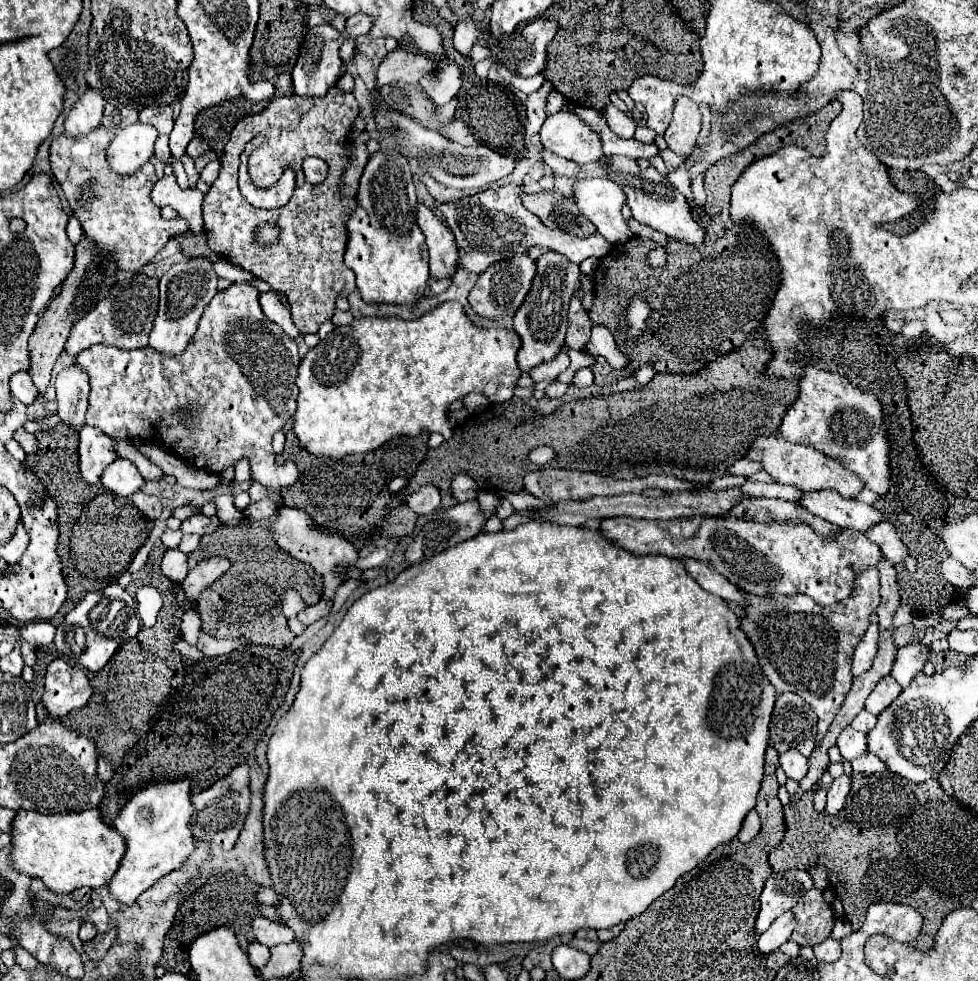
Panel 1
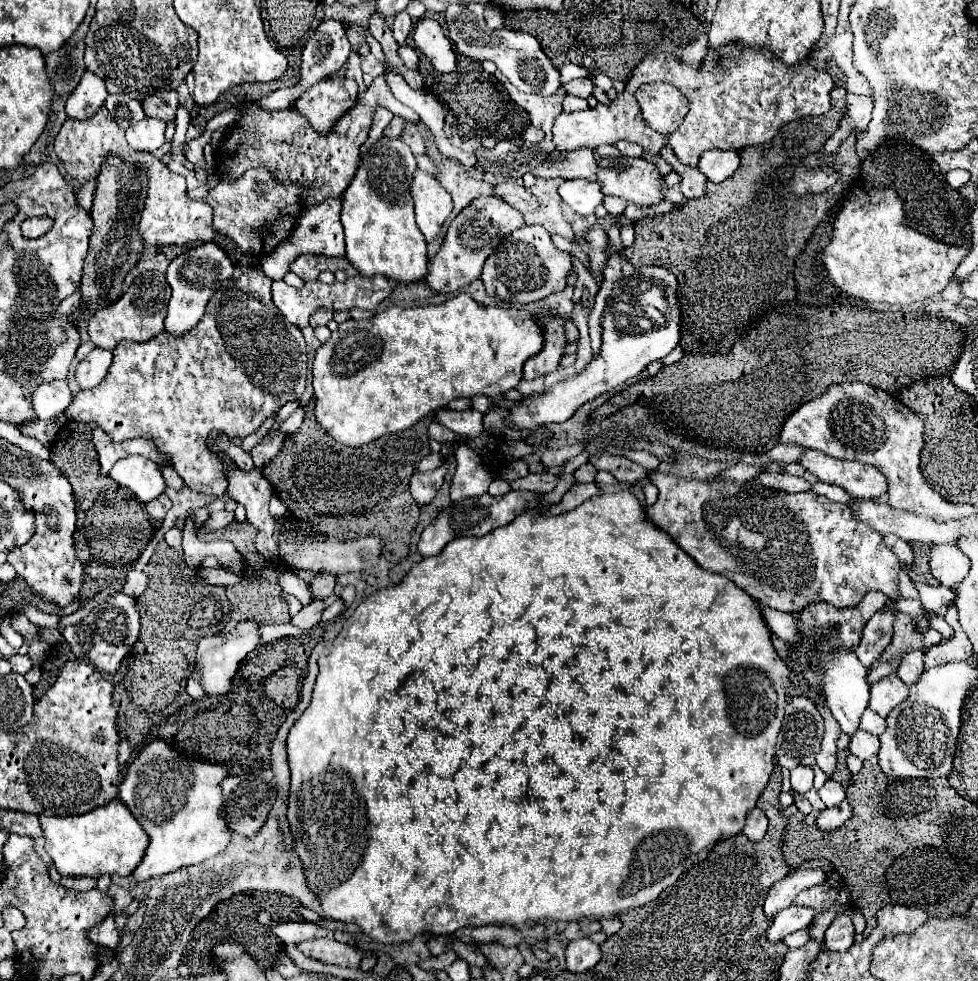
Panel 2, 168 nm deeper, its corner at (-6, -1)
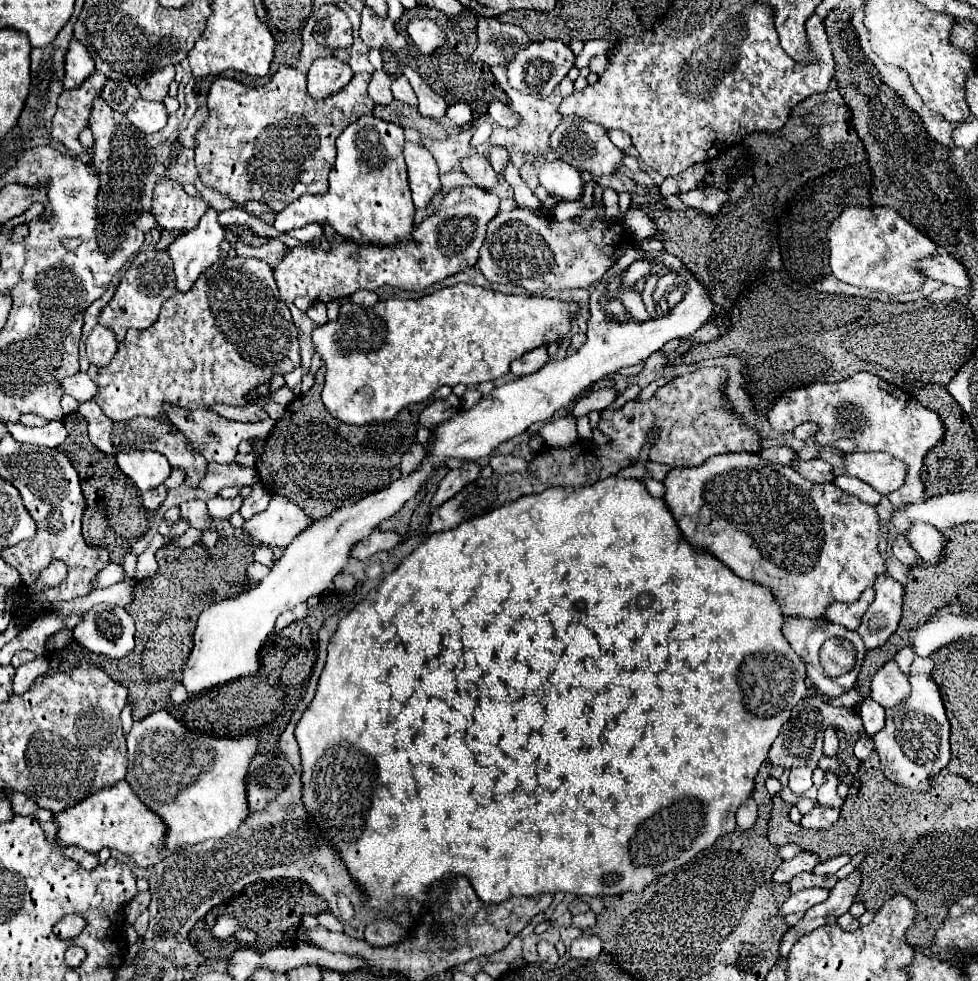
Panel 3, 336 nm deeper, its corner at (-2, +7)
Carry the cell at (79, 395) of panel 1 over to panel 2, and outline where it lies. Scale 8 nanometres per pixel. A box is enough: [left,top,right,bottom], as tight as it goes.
[76,347,112,389]

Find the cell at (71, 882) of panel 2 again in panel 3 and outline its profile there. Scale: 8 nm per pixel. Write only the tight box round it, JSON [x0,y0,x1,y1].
[60,847,98,871]

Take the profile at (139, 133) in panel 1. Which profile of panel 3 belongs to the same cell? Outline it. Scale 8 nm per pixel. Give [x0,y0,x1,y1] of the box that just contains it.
[126,99,168,135]

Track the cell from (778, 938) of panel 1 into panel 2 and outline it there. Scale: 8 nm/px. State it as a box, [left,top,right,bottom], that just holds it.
[768,905,814,941]

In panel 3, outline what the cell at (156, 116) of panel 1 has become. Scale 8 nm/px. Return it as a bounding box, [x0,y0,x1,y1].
[138,67,174,101]

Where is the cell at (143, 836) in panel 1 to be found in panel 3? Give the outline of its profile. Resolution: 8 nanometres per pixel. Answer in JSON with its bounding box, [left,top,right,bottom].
[126,711,258,849]

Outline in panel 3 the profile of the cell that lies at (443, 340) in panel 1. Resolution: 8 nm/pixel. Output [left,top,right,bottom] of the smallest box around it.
[312,283,576,425]

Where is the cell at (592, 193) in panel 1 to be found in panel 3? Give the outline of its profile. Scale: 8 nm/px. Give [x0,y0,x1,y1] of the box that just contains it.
[538,161,584,201]

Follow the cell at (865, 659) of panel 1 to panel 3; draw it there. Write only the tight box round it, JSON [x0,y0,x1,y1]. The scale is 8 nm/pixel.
[856,575,902,649]

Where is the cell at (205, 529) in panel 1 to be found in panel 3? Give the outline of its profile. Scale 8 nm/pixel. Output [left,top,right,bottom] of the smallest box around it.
[206,497,242,519]

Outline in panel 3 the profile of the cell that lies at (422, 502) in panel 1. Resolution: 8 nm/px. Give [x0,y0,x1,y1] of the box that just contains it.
[400,443,426,475]

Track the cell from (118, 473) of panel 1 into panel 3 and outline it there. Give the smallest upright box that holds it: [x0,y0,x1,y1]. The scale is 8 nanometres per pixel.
[116,451,170,491]

